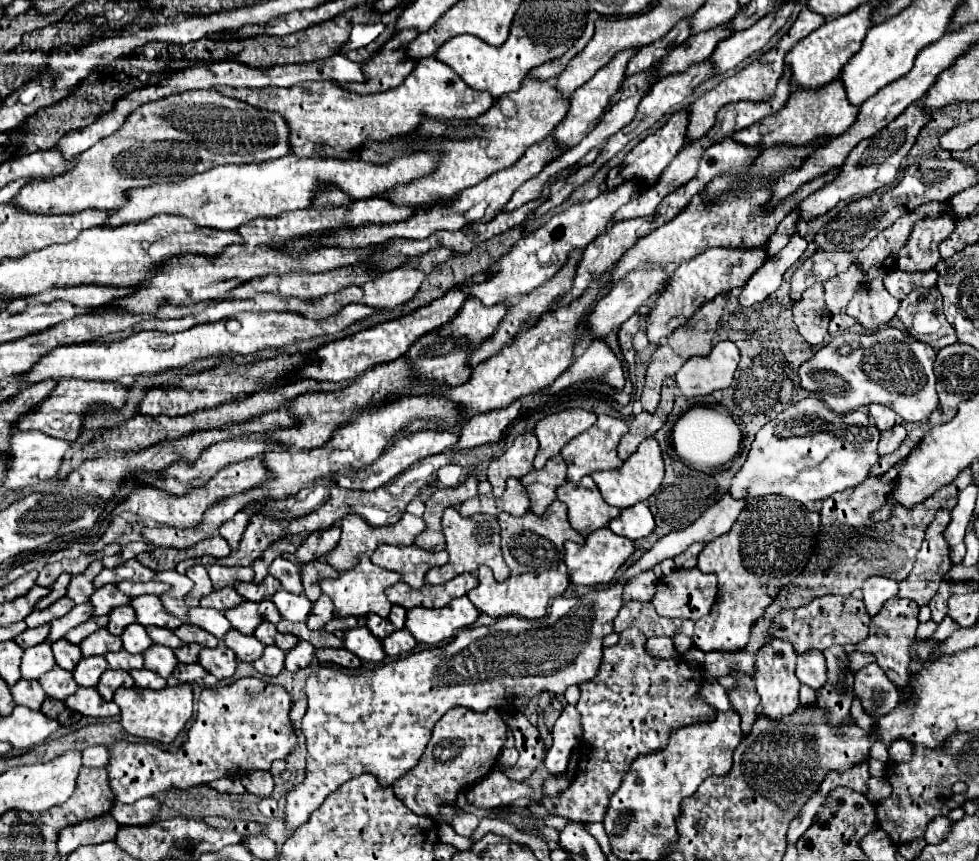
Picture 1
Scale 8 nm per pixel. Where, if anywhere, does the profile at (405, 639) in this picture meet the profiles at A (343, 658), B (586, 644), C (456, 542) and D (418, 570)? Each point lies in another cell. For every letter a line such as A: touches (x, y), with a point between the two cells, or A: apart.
A: apart
B: touches (405, 655)
C: apart
D: apart

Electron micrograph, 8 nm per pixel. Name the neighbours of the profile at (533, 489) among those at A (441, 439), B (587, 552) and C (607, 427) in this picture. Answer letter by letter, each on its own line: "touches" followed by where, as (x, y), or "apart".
A: apart
B: apart
C: touches (566, 465)

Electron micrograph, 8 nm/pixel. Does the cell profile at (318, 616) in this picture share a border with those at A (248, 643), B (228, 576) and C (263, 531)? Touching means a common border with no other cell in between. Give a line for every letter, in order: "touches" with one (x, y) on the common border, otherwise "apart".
A: apart
B: apart
C: apart

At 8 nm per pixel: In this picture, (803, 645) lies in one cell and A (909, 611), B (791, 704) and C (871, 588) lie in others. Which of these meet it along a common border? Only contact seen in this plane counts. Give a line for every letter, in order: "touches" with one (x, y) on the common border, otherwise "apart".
A: touches (868, 632)
B: touches (786, 641)
C: touches (865, 609)

